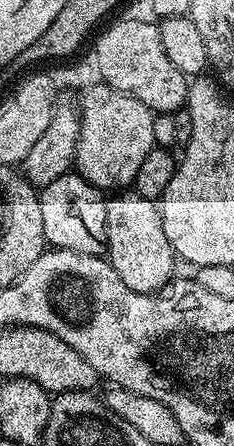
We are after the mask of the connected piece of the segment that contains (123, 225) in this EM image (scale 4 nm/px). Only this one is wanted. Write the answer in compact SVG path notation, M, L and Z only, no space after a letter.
M121 191L106 200L107 247L109 264L119 271L119 279L136 293L155 293L168 285L173 273L175 254L163 232L163 219L158 202L143 199L135 191Z

